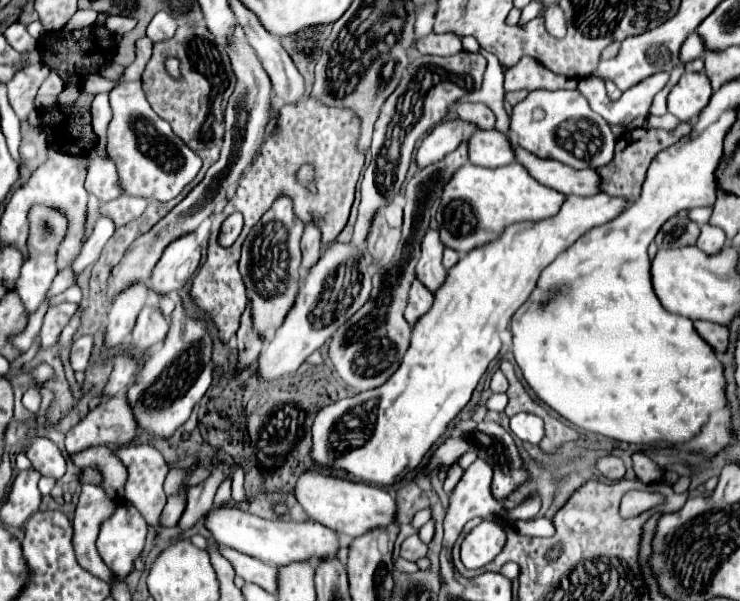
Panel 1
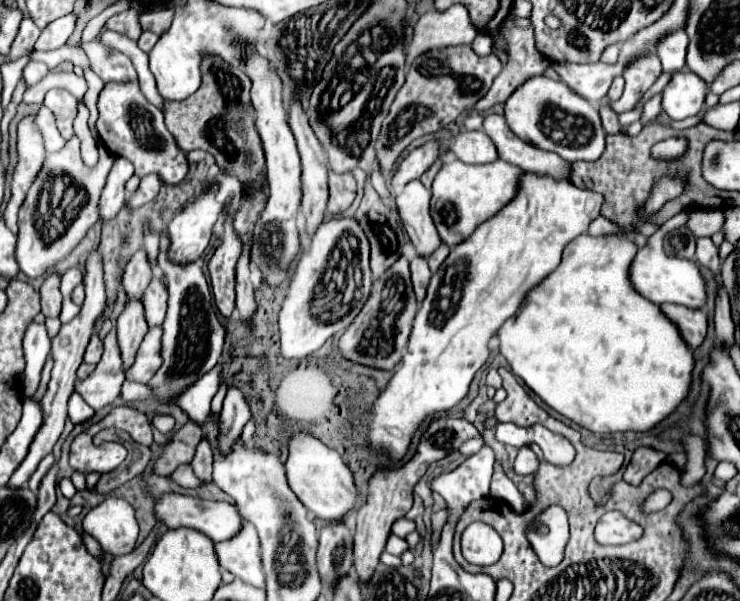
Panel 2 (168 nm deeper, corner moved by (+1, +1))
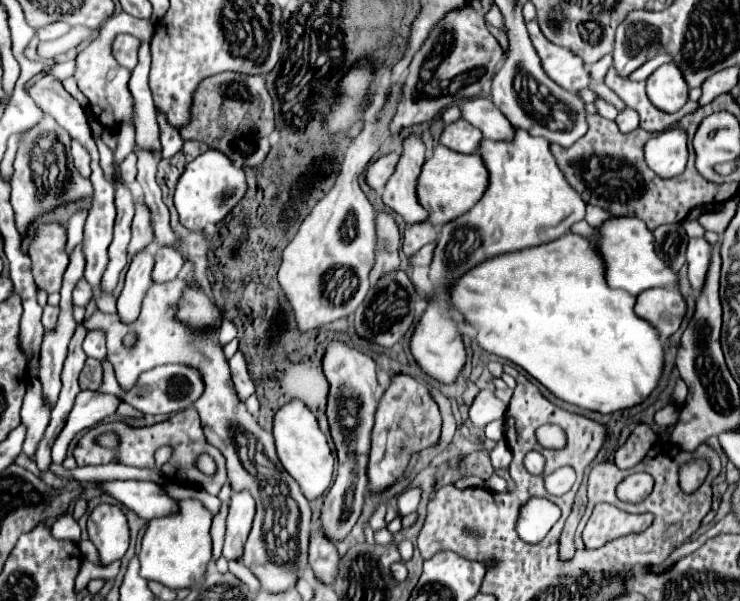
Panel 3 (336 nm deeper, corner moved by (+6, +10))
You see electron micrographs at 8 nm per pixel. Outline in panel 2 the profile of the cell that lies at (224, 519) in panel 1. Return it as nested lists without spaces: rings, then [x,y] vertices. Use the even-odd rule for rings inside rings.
[[[163,495],[155,505],[155,515],[161,519],[169,529],[177,527],[191,527],[207,535],[213,543],[229,541],[229,537],[235,537],[237,531],[241,531],[243,519],[237,511],[237,507],[229,501],[205,501],[197,497],[185,497],[185,495]]]

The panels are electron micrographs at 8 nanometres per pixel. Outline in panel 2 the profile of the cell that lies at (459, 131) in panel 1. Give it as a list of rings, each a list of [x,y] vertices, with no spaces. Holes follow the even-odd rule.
[[[427,141],[421,147],[413,149],[393,173],[393,189],[405,187],[409,181],[419,179],[439,157],[439,141]]]

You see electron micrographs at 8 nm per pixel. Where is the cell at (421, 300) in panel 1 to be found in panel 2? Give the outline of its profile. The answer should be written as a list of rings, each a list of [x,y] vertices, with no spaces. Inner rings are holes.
[[[415,257],[411,261],[411,281],[413,281],[415,295],[417,295],[417,303],[421,303],[425,299],[425,291],[427,291],[427,285],[429,285],[429,277],[431,277],[431,271],[427,267],[427,259]]]

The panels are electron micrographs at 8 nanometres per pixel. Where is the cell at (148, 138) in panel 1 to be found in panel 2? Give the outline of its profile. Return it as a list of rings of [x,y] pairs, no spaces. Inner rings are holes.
[[[137,81],[107,83],[99,93],[99,119],[97,133],[103,145],[117,157],[125,157],[133,163],[135,175],[145,177],[149,173],[159,175],[165,185],[179,185],[189,173],[187,153],[181,151],[175,137],[169,133],[163,111],[151,105],[139,89]]]

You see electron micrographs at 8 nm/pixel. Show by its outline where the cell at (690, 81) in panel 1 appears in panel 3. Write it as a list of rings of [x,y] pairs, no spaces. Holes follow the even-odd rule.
[[[674,62],[662,64],[646,80],[648,100],[662,112],[676,112],[688,100],[688,84]]]

